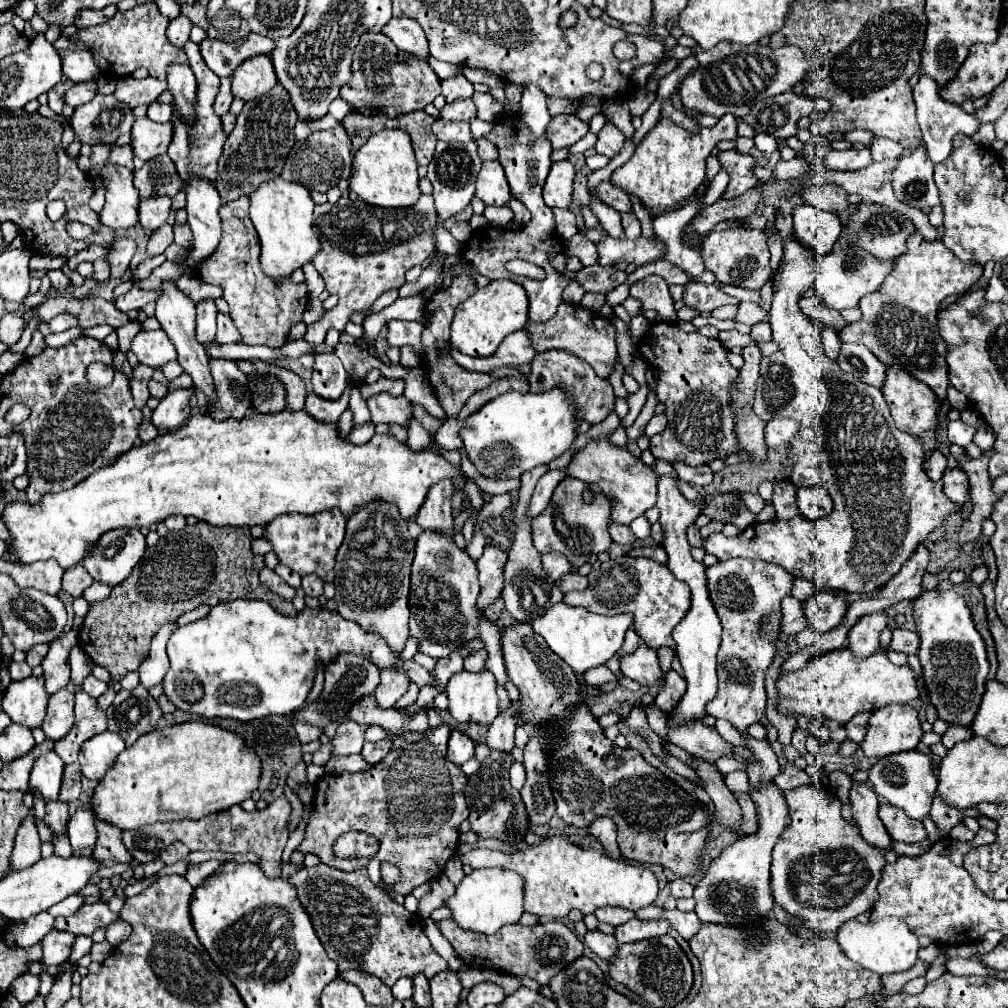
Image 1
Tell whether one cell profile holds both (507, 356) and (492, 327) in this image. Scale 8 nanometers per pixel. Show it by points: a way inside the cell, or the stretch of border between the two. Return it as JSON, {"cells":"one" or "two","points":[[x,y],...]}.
{"cells":"two","points":[[451,349],[455,349],[473,358],[492,357],[492,355],[497,353],[500,345],[508,335],[526,328]]}

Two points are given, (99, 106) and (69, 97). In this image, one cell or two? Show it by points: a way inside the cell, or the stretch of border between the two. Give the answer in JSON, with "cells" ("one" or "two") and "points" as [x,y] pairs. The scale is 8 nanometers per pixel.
{"cells":"two","points":[[74,109],[80,107],[80,105],[85,105],[88,101],[92,101],[97,94]]}

